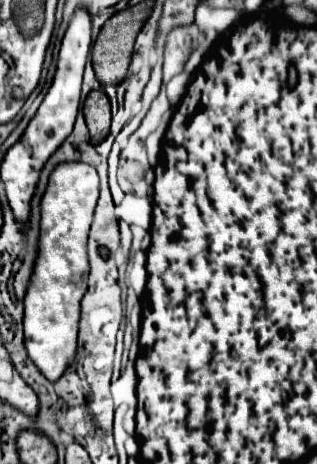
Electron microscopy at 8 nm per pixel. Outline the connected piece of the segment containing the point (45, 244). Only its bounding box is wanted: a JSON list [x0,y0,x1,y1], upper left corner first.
[25,162,99,382]

